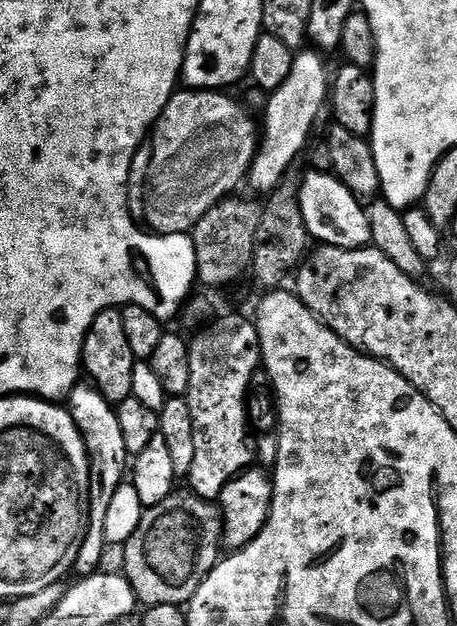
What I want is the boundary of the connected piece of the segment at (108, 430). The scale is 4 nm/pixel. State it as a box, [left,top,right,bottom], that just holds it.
[67,386,131,576]

